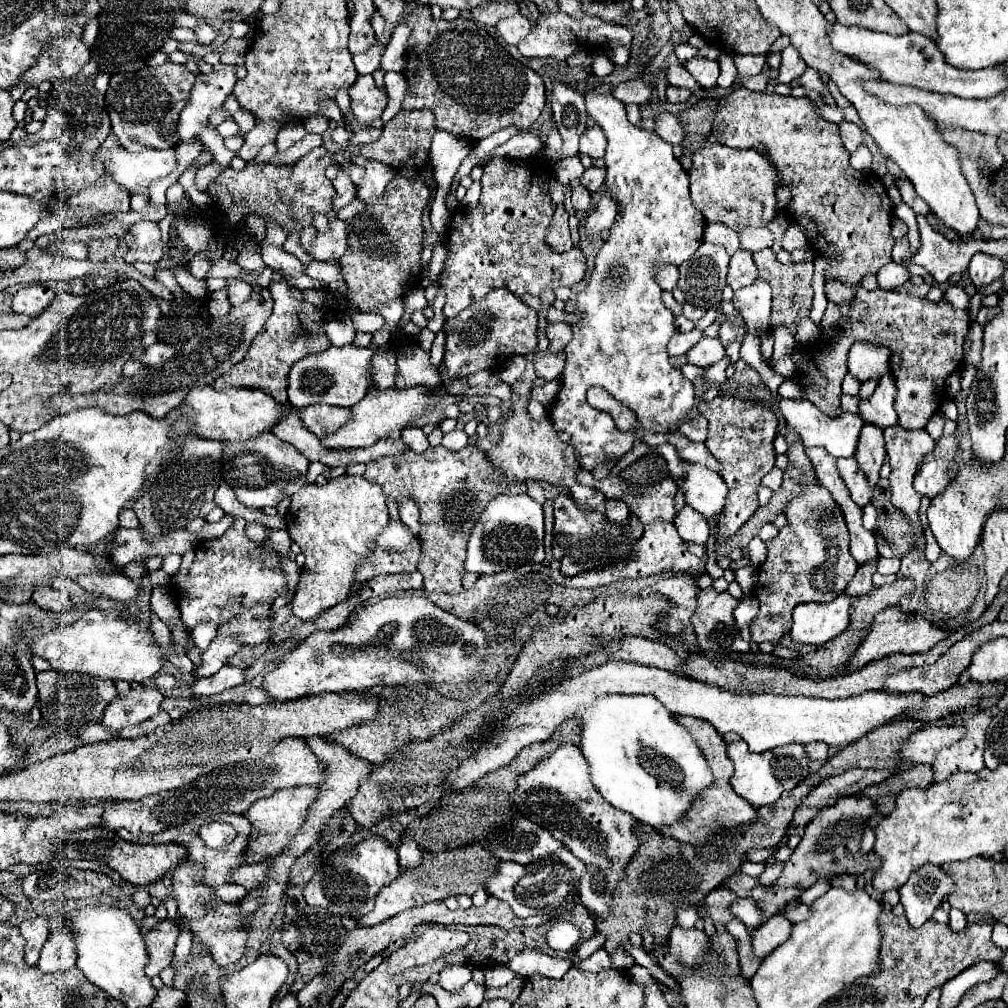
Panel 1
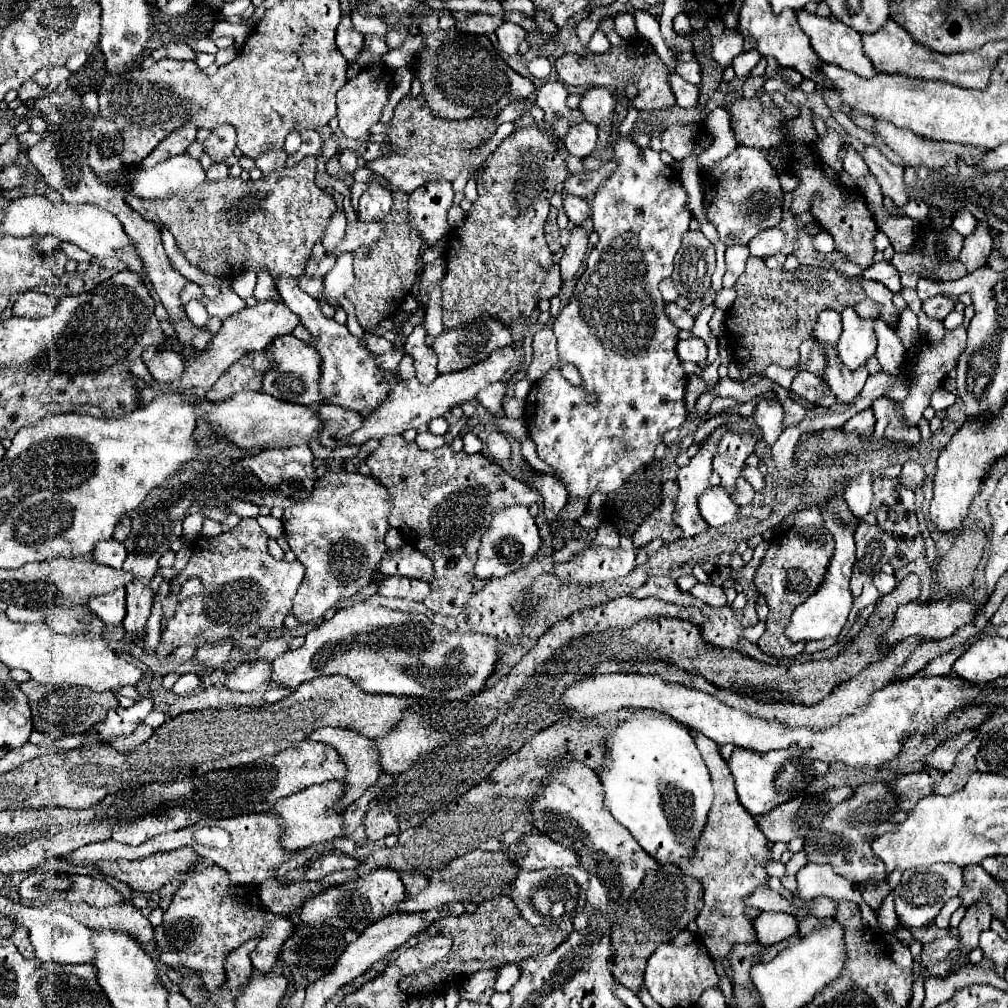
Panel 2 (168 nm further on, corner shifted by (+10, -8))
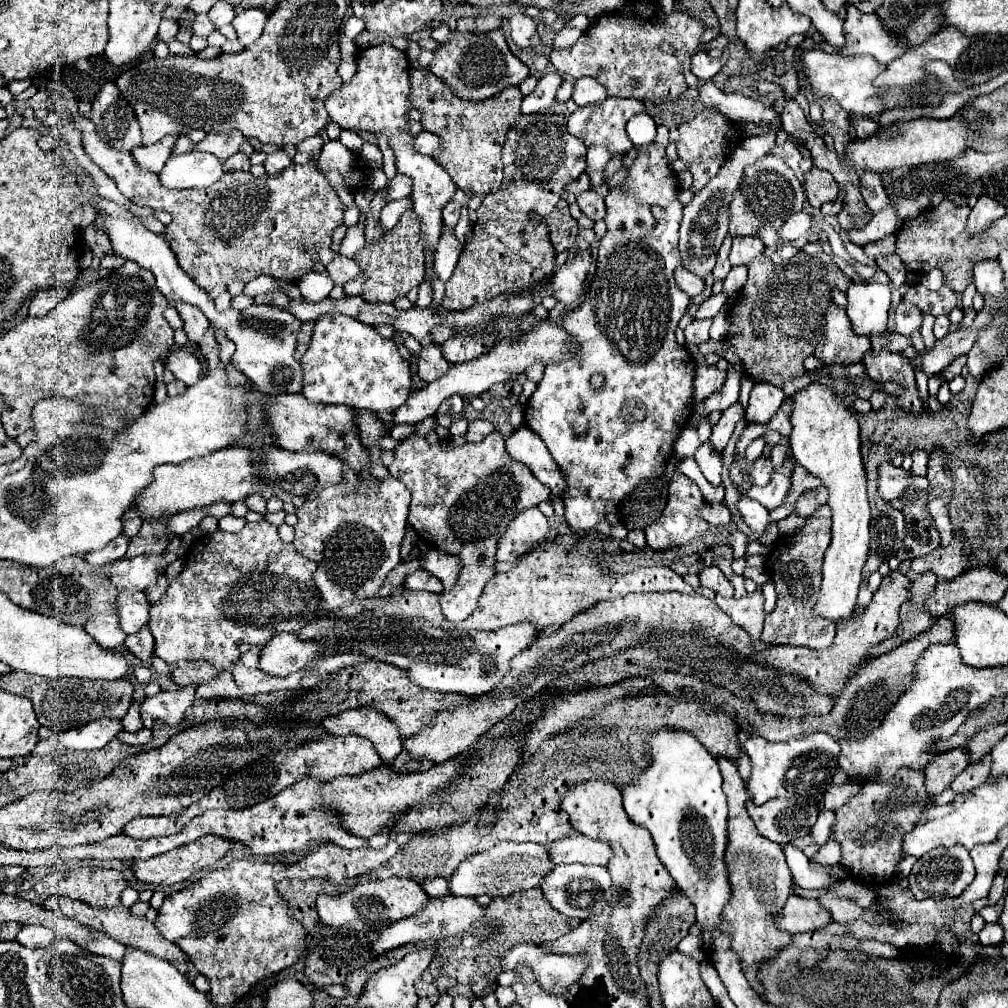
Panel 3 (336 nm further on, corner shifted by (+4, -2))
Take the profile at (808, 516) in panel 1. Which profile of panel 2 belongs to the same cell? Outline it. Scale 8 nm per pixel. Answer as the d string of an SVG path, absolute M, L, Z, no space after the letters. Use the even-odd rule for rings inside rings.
M819 507L801 509L795 515L793 527L783 535L783 539L771 541L771 547L767 549L767 553L765 553L757 573L753 577L757 593L763 595L767 605L769 605L769 617L765 621L765 633L761 635L757 647L771 657L791 659L791 657L803 653L807 644L806 641L797 642L796 645L791 643L785 637L783 627L787 627L787 621L789 621L793 609L797 605L801 605L803 601L807 601L823 585L823 579L827 575L835 545L833 545L831 533L823 525L825 525L825 521L821 517Z

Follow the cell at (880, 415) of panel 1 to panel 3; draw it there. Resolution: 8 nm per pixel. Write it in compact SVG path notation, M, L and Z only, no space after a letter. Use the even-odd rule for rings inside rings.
M829 301L829 307L825 311L827 319L827 331L823 343L817 347L815 357L819 357L825 365L833 363L859 363L863 361L863 355L869 351L869 337L853 335L853 327L849 323L849 317L845 315L845 309Z

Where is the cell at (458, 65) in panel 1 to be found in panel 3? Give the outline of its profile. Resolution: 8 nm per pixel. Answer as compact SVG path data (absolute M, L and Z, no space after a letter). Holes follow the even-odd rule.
M495 29L489 33L451 31L449 41L439 47L429 69L441 79L445 79L455 91L455 95L459 95L461 99L471 99L471 101L489 99L509 85L519 85L529 75L527 65L523 65L509 51L501 29Z

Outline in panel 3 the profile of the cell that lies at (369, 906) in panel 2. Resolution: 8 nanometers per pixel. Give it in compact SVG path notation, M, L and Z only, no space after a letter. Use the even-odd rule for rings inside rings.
M369 879L355 887L351 887L347 893L327 897L319 895L317 899L317 913L321 921L329 927L345 927L355 931L381 931L383 927L401 921L405 917L411 917L419 913L429 901L429 895L425 895L423 887L409 879Z

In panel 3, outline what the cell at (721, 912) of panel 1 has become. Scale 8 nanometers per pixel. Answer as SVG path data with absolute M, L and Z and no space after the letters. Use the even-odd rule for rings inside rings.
M719 757L717 763L723 773L723 791L729 803L729 847L725 855L727 855L729 879L733 887L731 901L723 911L721 931L733 937L731 947L733 951L737 951L741 959L741 969L745 977L749 979L751 987L759 995L763 995L763 985L757 977L761 965L769 961L777 951L787 947L789 941L793 939L791 933L785 933L775 925L775 915L781 915L787 897L793 893L793 877L785 863L783 847L757 835L753 827L753 819L745 809L745 801L749 799L749 795L735 763L725 757Z

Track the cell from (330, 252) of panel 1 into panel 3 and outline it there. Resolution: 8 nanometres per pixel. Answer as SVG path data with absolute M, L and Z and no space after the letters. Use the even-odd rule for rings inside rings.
M405 197L405 199L399 199L399 201L389 201L385 207L383 207L383 215L381 215L381 225L383 229L393 229L399 221L399 217L413 207L413 199L411 197Z

